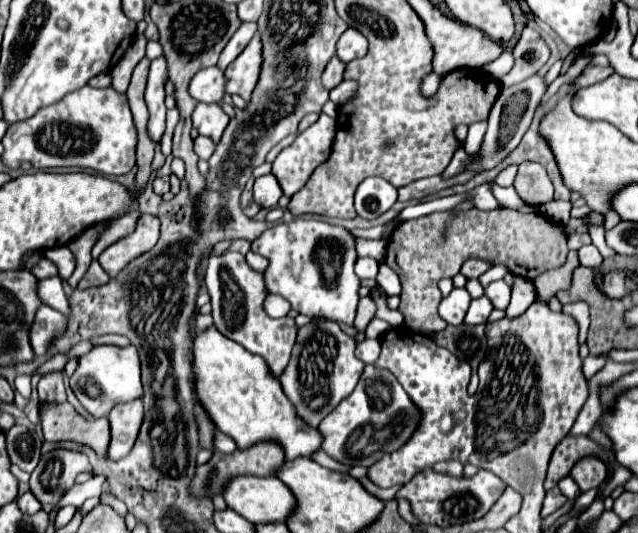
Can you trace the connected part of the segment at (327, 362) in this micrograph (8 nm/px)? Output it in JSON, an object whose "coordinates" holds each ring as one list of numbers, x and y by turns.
{"coordinates":[[312,320,298,328,298,338,292,350,292,358,280,374,280,384,296,406,298,416,312,428,316,428,324,416,328,416,342,398,346,398,362,374,364,362,356,358,356,338,348,336,332,320]]}

